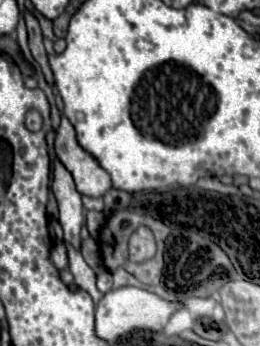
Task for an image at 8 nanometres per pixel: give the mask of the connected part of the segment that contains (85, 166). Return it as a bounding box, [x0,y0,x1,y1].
[54,117,112,197]

